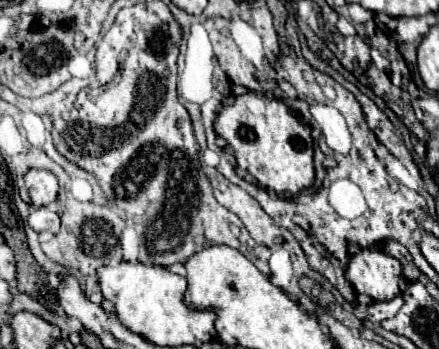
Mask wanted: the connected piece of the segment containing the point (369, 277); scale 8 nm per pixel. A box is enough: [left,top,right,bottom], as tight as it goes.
[345,248,401,302]

